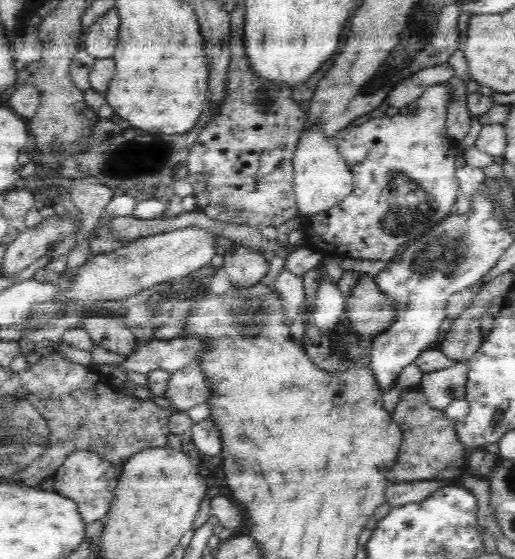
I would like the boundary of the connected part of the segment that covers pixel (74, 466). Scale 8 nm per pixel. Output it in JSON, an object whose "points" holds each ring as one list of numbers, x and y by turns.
{"points":[[77,451,67,456,63,463,56,469,53,489,55,493,67,497,71,502,77,503,81,519,85,523,93,523,97,520,105,520,109,513,117,479,120,476,120,468,115,463,104,461,94,451]]}

